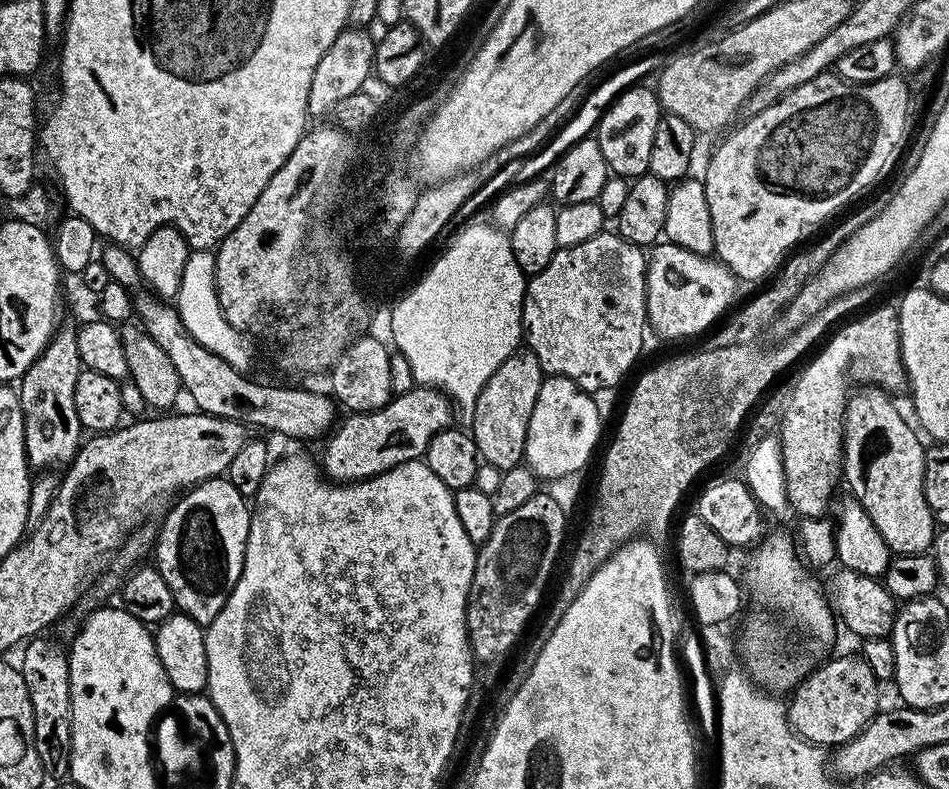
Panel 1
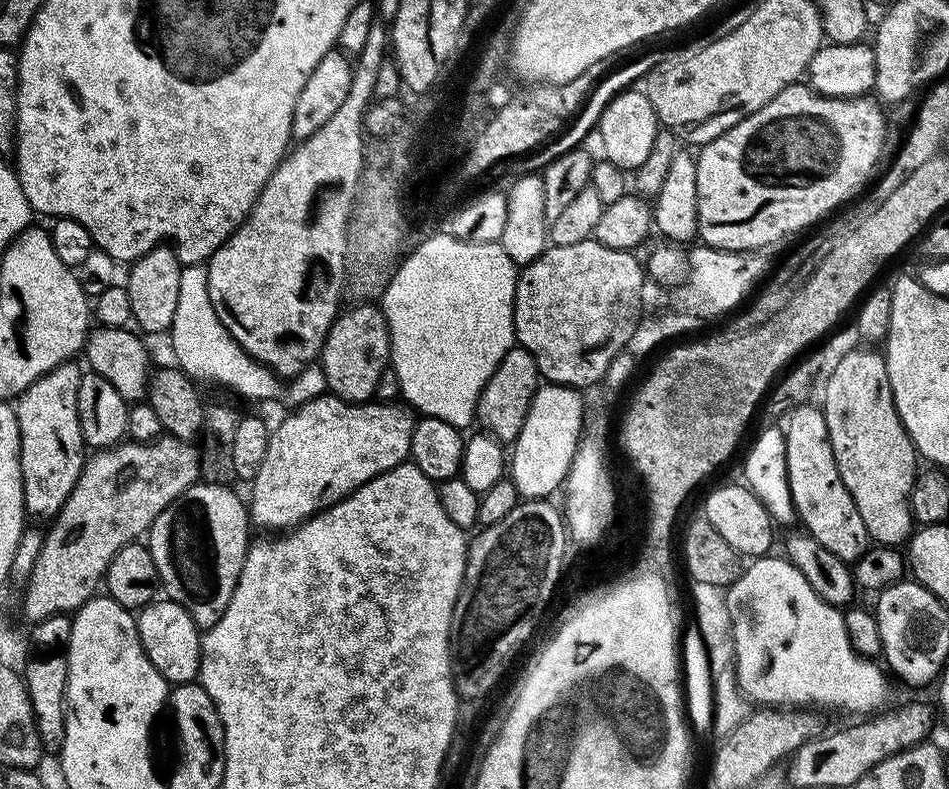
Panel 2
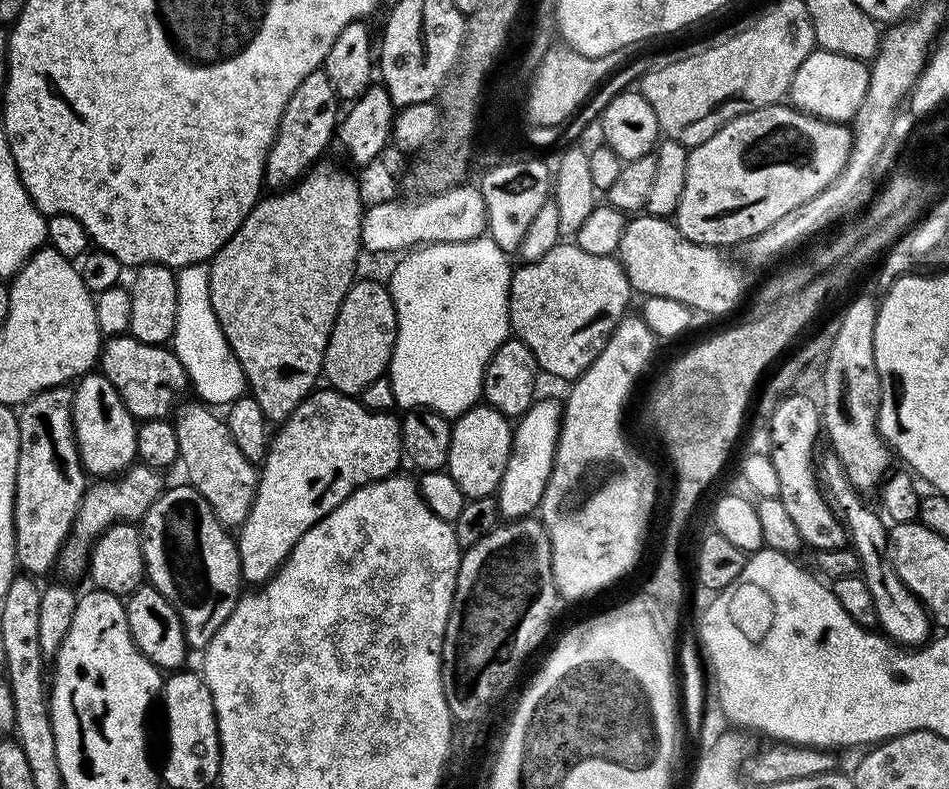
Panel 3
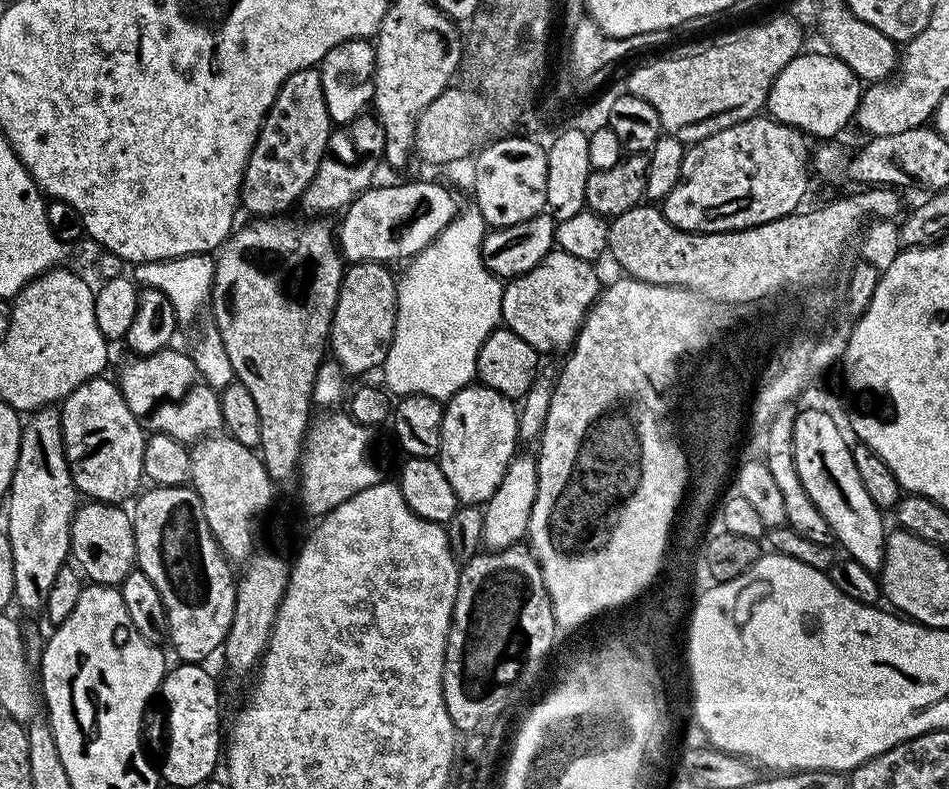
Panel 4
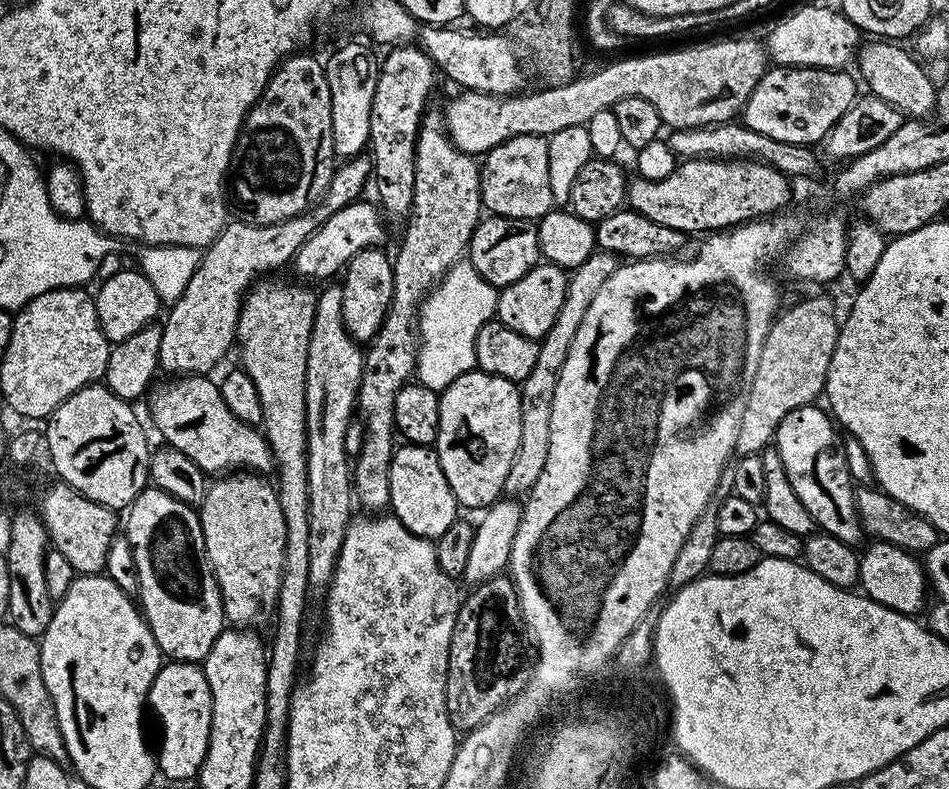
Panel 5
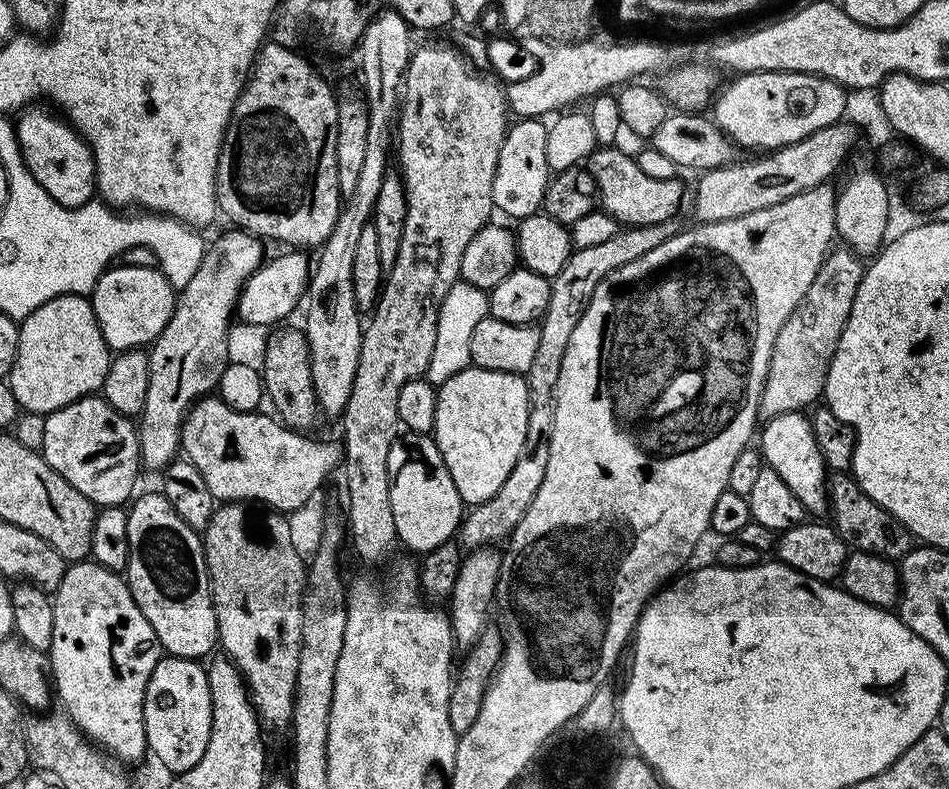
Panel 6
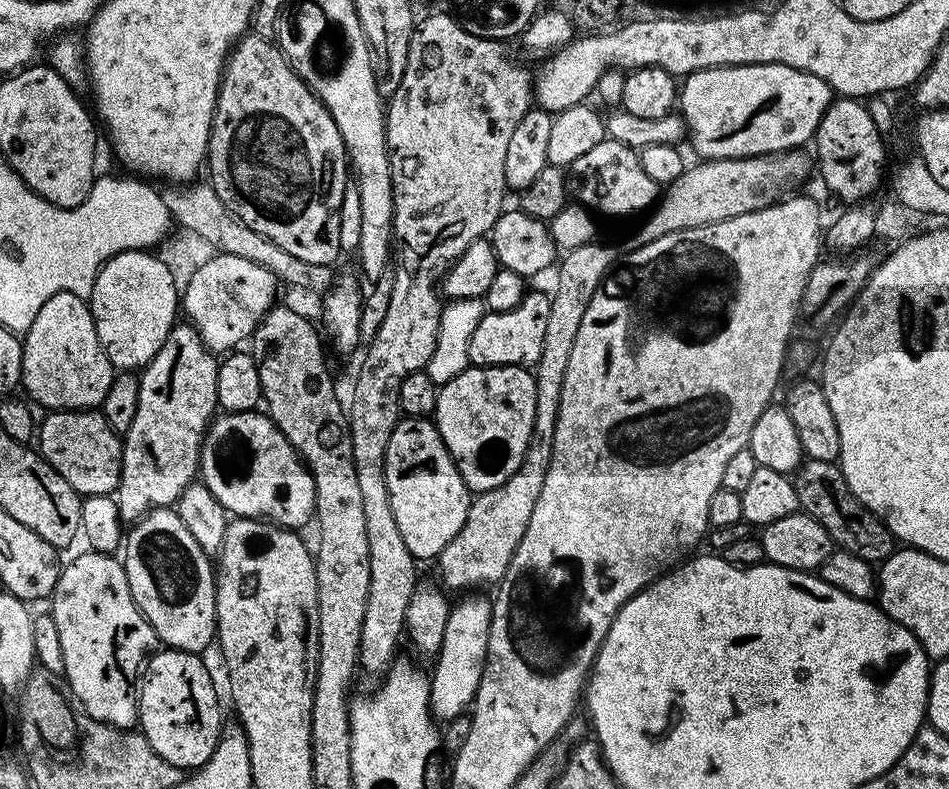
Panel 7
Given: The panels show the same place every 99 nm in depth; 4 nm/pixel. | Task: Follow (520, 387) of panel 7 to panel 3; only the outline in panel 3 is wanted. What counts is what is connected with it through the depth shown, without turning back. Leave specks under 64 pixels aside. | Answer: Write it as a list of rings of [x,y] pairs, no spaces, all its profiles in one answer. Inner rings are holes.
[[[477,402],[470,410],[455,417],[452,424],[452,437],[450,438],[450,454],[446,471],[454,482],[458,482],[458,490],[462,490],[465,498],[473,496],[491,496],[499,489],[502,482],[502,474],[506,474],[506,462],[512,453],[512,434],[514,428],[509,417],[504,416],[498,410],[494,410],[489,404]]]

